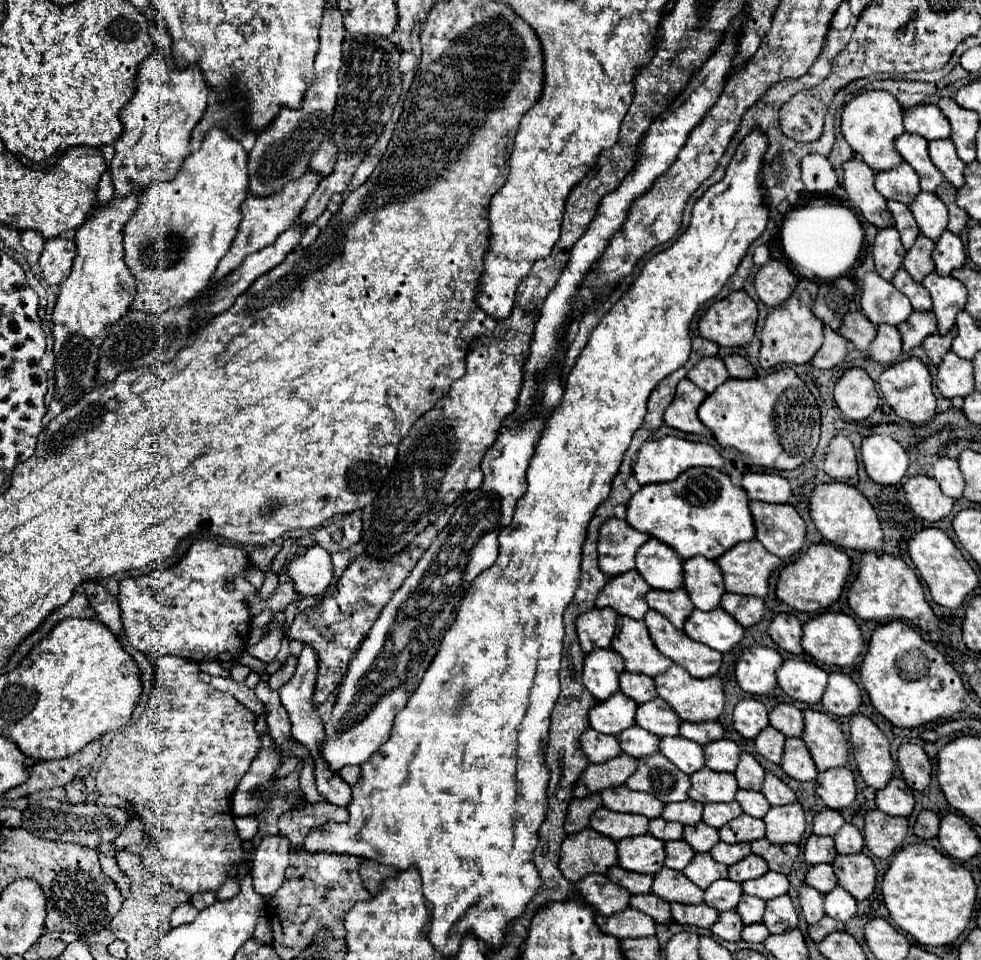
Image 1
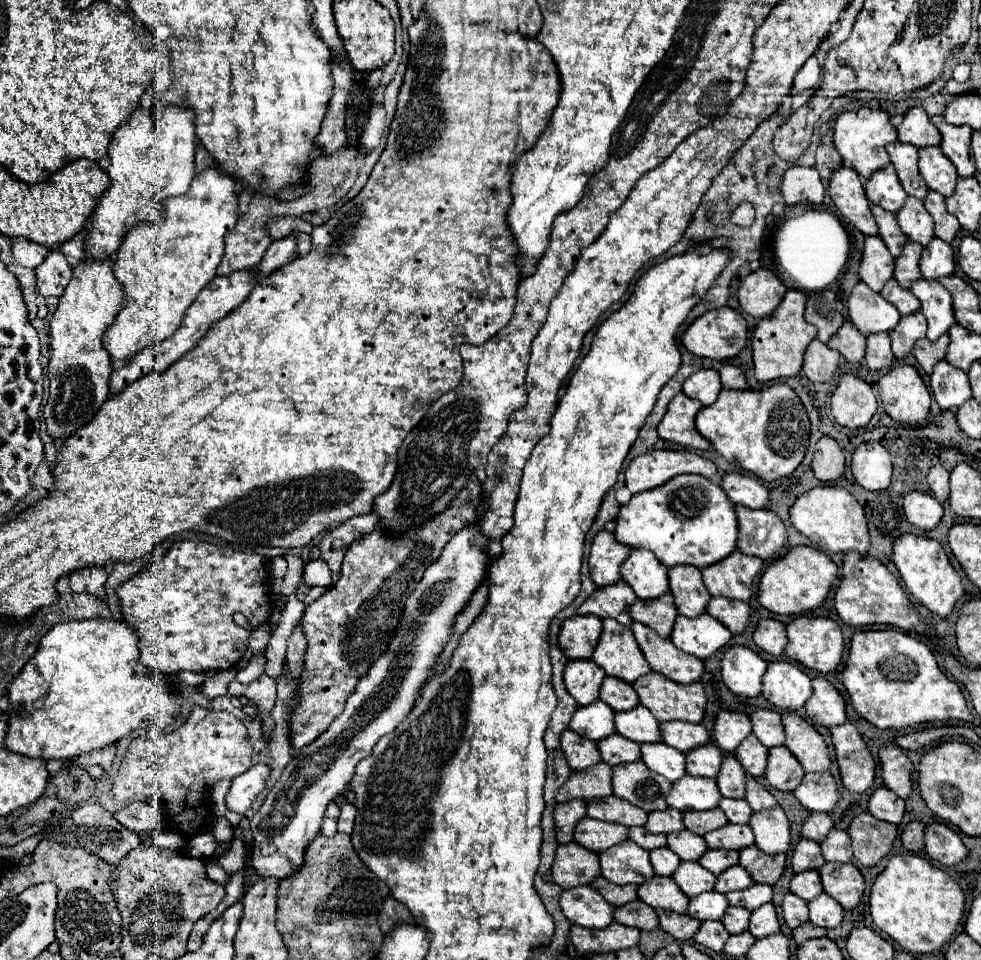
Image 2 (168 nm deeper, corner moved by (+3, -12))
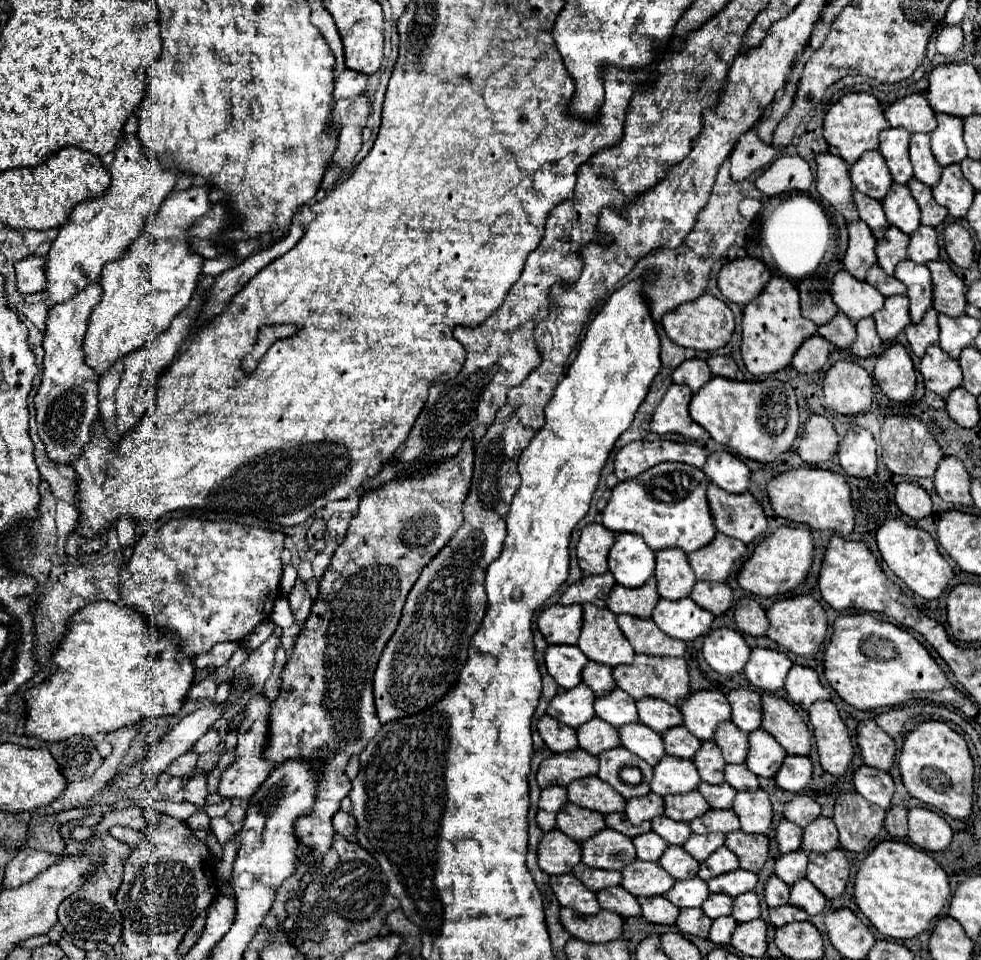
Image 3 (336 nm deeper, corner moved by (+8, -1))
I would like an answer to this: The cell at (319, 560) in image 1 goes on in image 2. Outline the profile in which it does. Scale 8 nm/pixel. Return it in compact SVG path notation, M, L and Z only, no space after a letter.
M314 559L314 561L308 561L308 563L306 563L300 581L302 581L308 589L310 589L310 587L330 587L332 575L330 575L328 565L326 565L322 559Z

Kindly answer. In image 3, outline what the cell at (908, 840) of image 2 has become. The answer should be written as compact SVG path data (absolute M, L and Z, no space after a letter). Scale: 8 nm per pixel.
M891 806L885 814L885 828L893 838L907 836L907 810L901 806Z

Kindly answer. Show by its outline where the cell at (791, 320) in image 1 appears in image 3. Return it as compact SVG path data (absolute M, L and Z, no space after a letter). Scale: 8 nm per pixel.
M771 276L767 288L743 308L743 340L741 340L741 358L745 368L753 374L771 374L787 368L795 350L813 334L817 326L801 316L799 310L799 292L791 280L785 276Z

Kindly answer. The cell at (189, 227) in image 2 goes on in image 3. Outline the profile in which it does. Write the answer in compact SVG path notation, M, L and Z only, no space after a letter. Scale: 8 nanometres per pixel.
M207 186L171 192L125 256L103 266L99 278L103 294L89 316L83 344L85 362L97 374L105 374L119 358L135 352L147 340L155 340L155 336L163 334L171 326L171 320L187 308L203 266L203 258L189 250L187 228L209 210L211 202Z

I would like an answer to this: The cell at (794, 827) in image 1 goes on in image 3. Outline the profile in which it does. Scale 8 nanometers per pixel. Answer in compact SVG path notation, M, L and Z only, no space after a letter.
M765 790L737 792L733 800L733 812L741 822L741 830L747 834L769 834L773 808Z

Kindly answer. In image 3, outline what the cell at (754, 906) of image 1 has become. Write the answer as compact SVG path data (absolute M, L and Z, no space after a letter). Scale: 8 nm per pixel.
M709 894L707 900L701 904L701 910L705 912L705 916L715 920L719 916L731 914L731 904L733 904L733 898L727 894Z

